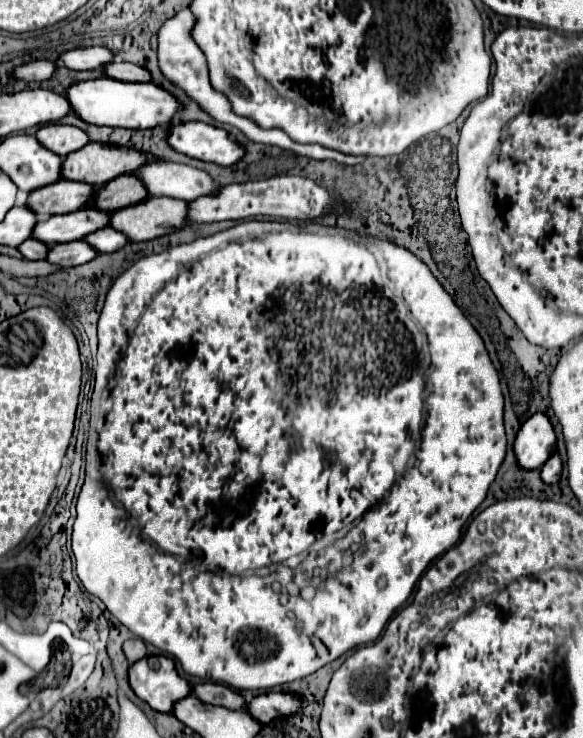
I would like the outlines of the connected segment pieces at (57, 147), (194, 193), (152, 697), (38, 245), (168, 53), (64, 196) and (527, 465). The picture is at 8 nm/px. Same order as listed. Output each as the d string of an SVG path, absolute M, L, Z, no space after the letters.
M46 124L36 132L36 138L38 142L42 142L42 146L46 146L48 150L52 150L62 158L68 156L70 152L84 148L90 142L84 130L64 124Z
M166 160L144 166L138 170L138 178L146 178L150 196L170 196L194 202L200 196L214 196L220 192L220 184L216 184L208 172Z
M162 654L132 664L130 686L138 698L158 712L172 712L178 700L192 694L190 682L178 676L174 660Z
M30 240L30 242L24 242L20 248L20 254L28 260L44 260L48 256L48 246L40 240Z
M182 10L182 12L178 12L174 18L166 20L166 24L164 24L164 26L160 28L160 32L158 32L158 62L160 62L160 70L164 72L164 76L170 78L176 86L180 86L190 98L194 98L214 120L218 120L218 122L222 122L222 124L232 124L232 126L240 128L240 130L242 130L250 140L254 140L254 142L278 146L278 148L290 150L290 152L300 154L300 156L318 158L318 160L336 160L336 162L348 164L348 166L354 166L354 164L364 162L366 156L344 154L344 152L338 152L338 150L332 150L332 148L324 148L324 146L320 146L320 144L298 144L298 142L294 142L292 138L288 138L286 132L282 132L280 128L264 130L264 128L260 128L254 120L250 120L250 118L246 118L246 116L234 114L232 104L230 104L230 100L226 98L226 94L214 90L212 84L210 84L206 56L204 56L204 52L200 50L200 46L198 46L198 44L192 40L192 36L190 36L194 24L196 24L196 16L194 16L190 10Z
M62 178L62 180L54 182L54 186L44 186L42 190L34 190L34 194L28 196L26 204L38 214L40 220L46 220L46 218L56 216L56 214L70 214L70 212L76 212L80 208L86 208L94 202L94 196L96 196L96 186Z
M546 414L530 416L516 434L516 464L524 470L540 468L556 452L556 432Z

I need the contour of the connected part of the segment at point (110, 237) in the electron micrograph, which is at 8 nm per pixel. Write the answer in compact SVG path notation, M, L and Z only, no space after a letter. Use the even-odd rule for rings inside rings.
M108 226L106 230L98 230L98 234L90 234L90 238L86 238L86 242L90 242L90 246L94 246L98 252L118 252L130 240L126 234Z

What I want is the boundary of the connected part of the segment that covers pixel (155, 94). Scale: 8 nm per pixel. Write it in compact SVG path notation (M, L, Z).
M114 78L86 80L70 86L66 92L66 98L70 98L74 112L84 122L90 122L96 126L122 126L122 128L140 128L140 130L156 128L162 124L170 124L174 114L182 110L182 102L154 82L128 84Z

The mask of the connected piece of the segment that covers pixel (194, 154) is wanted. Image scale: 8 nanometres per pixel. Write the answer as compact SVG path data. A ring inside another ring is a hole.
M186 122L174 126L170 130L170 144L174 150L190 158L214 162L220 166L232 166L246 154L246 148L230 140L226 130L204 122Z

